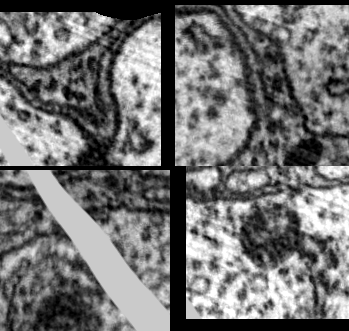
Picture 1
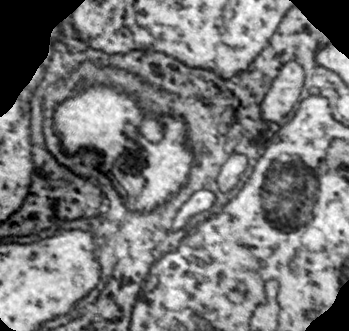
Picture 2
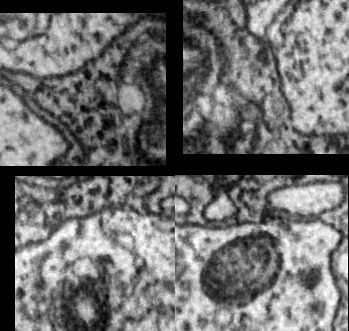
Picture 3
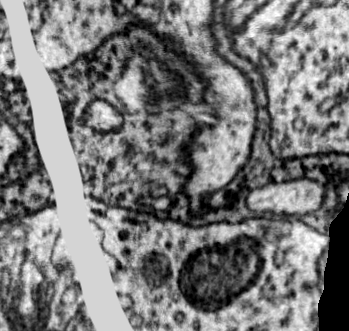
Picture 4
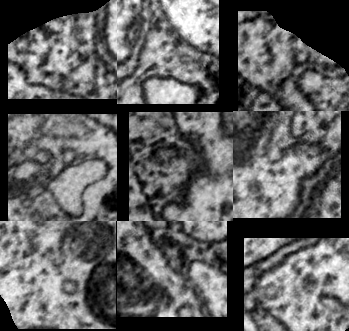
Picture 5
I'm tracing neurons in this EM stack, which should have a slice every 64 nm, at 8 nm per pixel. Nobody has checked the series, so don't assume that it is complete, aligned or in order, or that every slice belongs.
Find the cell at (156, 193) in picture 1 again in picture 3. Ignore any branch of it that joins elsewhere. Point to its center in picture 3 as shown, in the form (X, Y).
(178, 206)

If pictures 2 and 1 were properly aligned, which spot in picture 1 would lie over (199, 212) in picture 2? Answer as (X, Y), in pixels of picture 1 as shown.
(196, 182)

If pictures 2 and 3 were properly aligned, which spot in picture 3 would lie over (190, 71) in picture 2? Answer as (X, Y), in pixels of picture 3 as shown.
(280, 94)

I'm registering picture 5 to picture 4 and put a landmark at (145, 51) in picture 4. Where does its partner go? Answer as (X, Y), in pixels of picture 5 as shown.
(261, 111)

